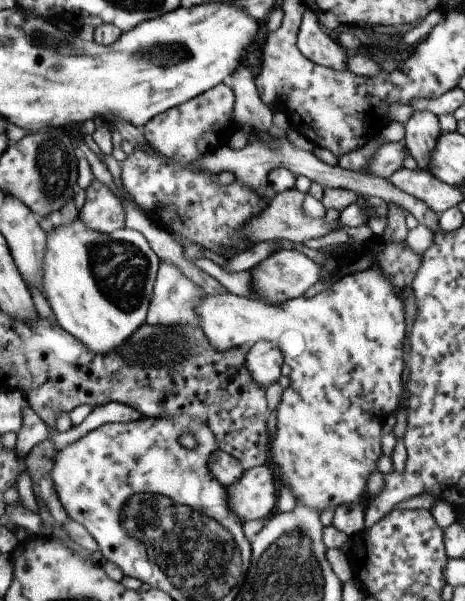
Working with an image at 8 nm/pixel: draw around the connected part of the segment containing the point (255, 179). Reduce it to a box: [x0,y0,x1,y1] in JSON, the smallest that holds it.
[194,126,442,234]

